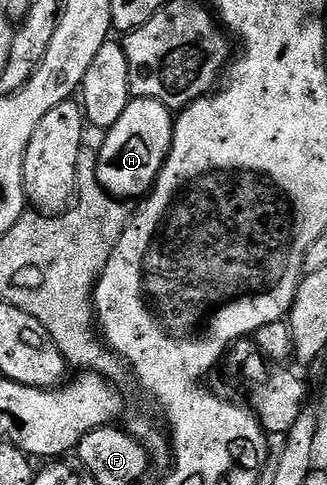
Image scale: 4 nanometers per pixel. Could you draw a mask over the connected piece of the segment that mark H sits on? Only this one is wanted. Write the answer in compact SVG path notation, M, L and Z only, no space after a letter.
M134 97L127 104L123 116L104 135L105 143L97 150L97 179L101 181L101 187L114 198L130 200L129 198L140 199L148 195L157 183L157 177L161 175L161 170L165 166L165 161L169 155L169 150L173 147L173 124L175 114L168 106L162 102L156 102L150 98Z

